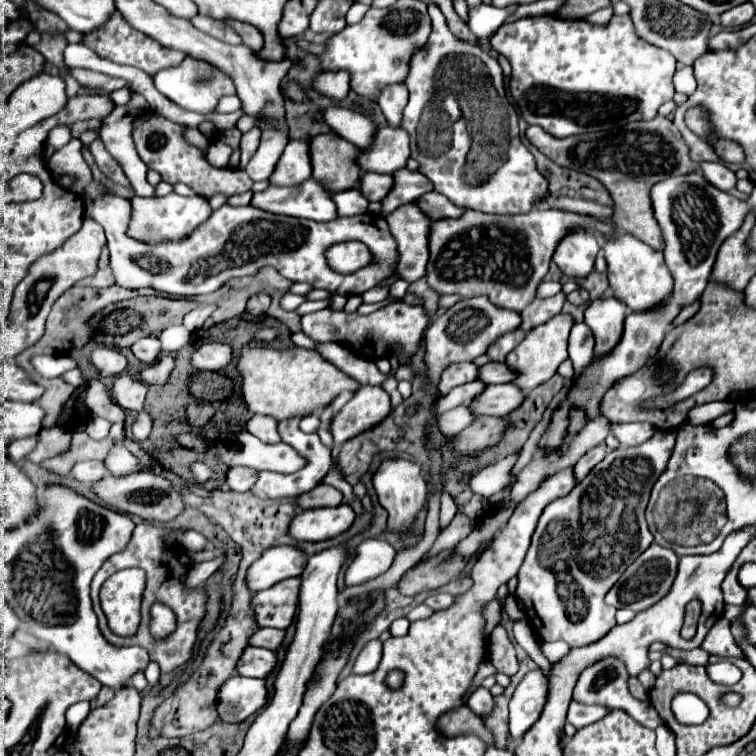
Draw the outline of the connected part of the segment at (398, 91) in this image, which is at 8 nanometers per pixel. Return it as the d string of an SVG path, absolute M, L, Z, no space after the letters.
M394 83L392 87L384 87L384 91L380 91L380 99L376 101L388 121L388 125L398 127L400 119L402 119L402 111L408 103L408 89L404 83Z

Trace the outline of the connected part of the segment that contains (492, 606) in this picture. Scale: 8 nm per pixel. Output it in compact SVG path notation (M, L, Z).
M498 601L488 603L488 607L486 607L486 619L488 619L488 625L486 625L486 638L488 639L490 631L500 623L500 603Z

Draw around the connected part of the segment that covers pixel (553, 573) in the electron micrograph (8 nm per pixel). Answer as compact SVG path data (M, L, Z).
M656 431L638 447L618 447L586 475L568 495L552 501L534 531L528 555L518 571L516 595L526 607L526 617L536 629L540 641L568 641L570 647L584 647L602 639L614 625L616 609L604 603L610 587L620 579L624 569L654 541L644 511L652 485L666 469L668 457L676 443L676 431Z

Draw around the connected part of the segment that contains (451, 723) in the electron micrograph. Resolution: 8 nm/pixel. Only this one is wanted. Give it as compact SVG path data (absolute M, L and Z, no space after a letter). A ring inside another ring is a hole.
M466 705L458 707L454 711L448 711L446 715L440 717L438 729L444 735L458 735L458 733L474 733L478 735L486 745L492 745L492 735L488 727L482 723L480 717L476 717Z

